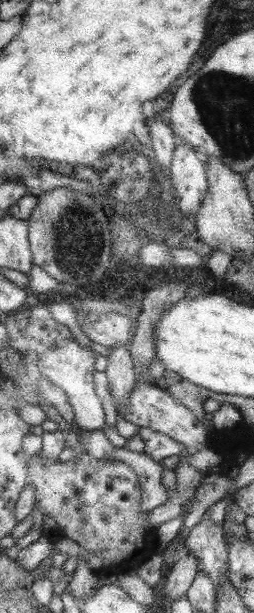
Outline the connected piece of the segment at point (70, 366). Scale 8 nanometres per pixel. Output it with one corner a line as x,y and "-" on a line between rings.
72,340
63,346
54,346
46,351
47,354
41,362
44,377
48,377
56,387
60,387
72,405
75,413
75,423
82,431
100,431
107,426
107,416
104,405
98,392
96,392
94,363
96,363
96,352
89,347
85,348

